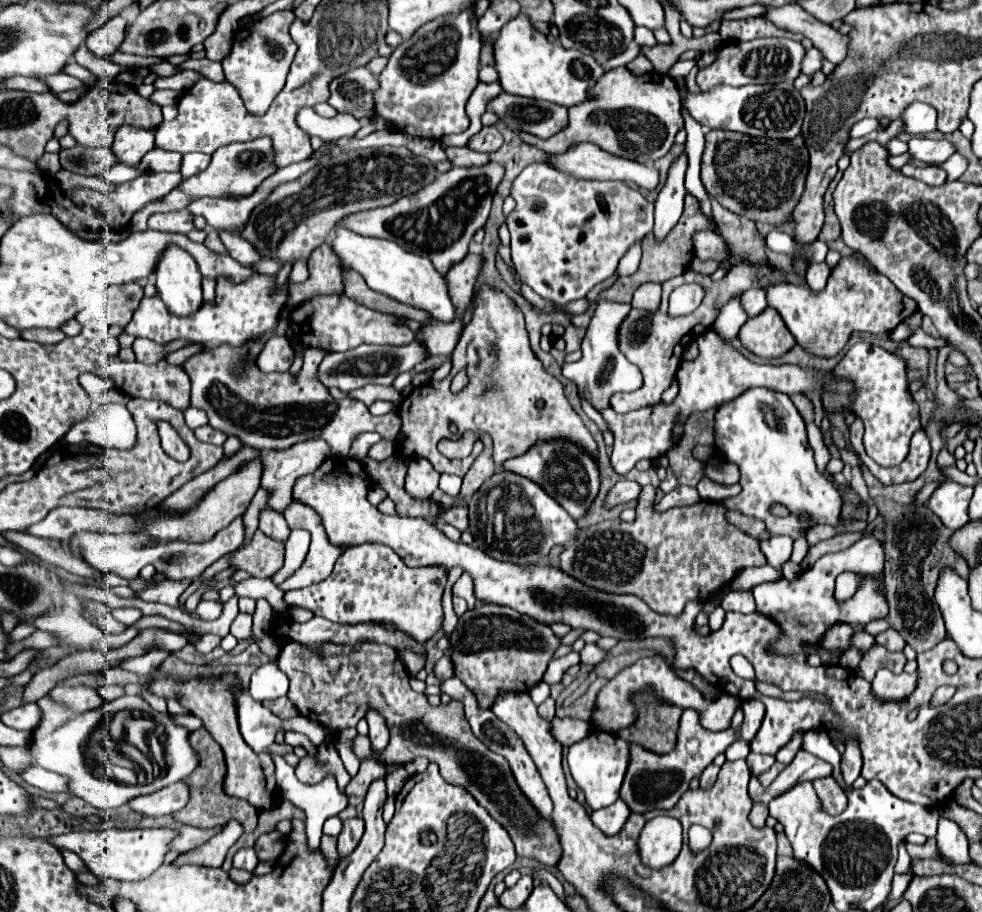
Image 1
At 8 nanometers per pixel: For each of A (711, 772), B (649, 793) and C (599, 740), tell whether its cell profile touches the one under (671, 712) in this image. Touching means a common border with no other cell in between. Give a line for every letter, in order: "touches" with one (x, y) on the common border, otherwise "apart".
A: apart
B: touches (662, 752)
C: touches (623, 739)

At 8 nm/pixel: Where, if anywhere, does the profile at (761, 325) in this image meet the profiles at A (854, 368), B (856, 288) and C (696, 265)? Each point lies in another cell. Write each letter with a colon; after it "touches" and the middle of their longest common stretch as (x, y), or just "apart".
A: apart
B: touches (784, 323)
C: apart

